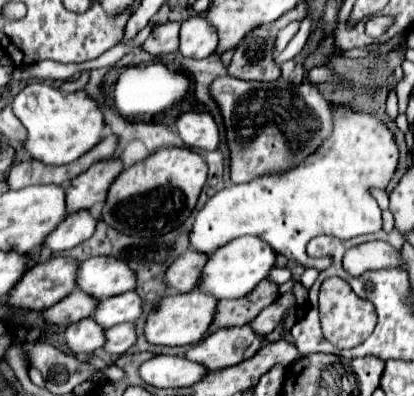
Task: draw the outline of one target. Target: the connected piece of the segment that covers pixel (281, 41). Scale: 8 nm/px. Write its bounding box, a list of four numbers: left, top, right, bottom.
[276,22,300,52]

